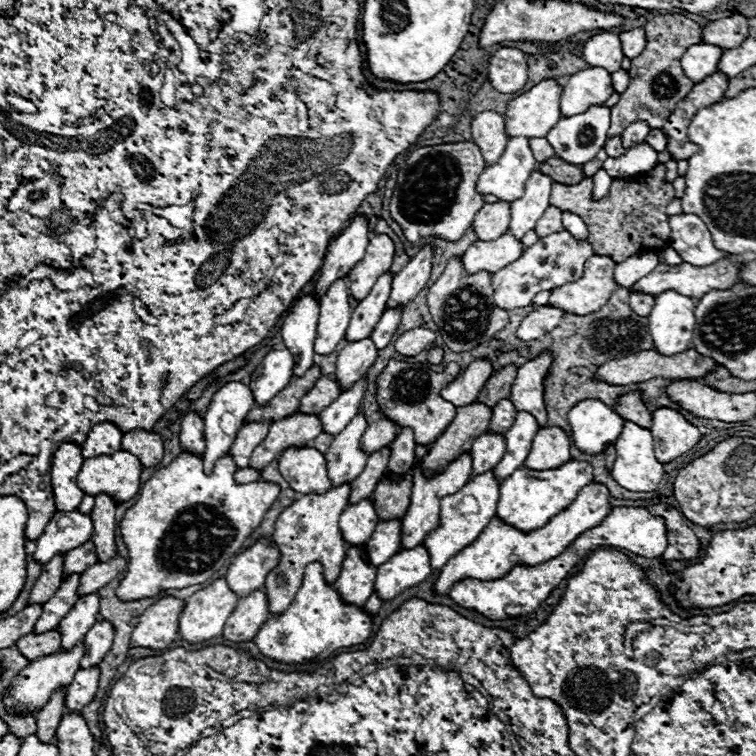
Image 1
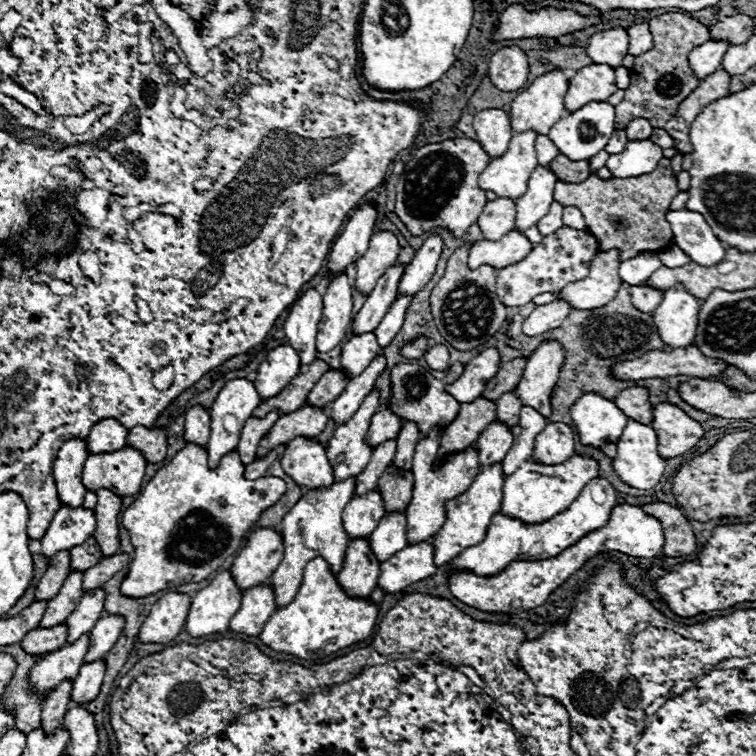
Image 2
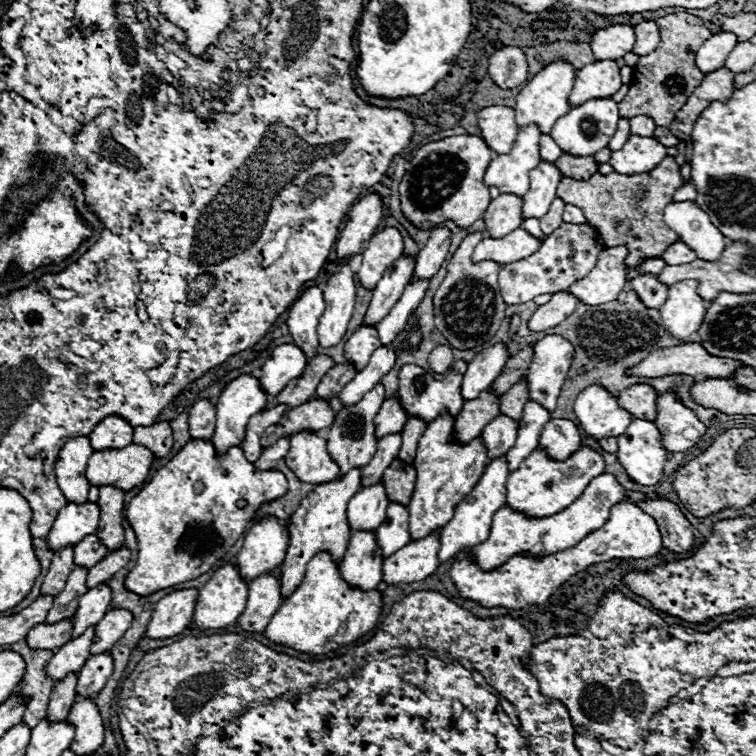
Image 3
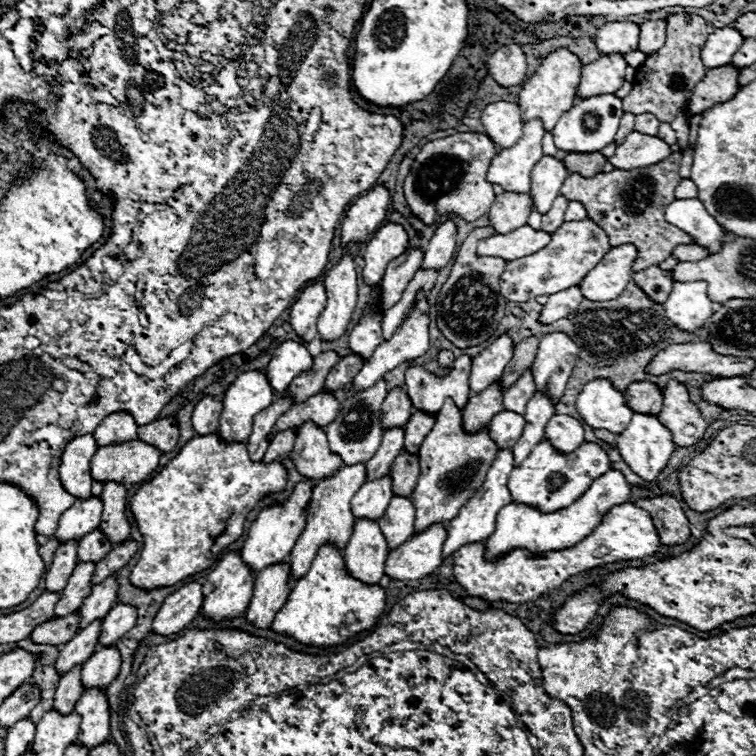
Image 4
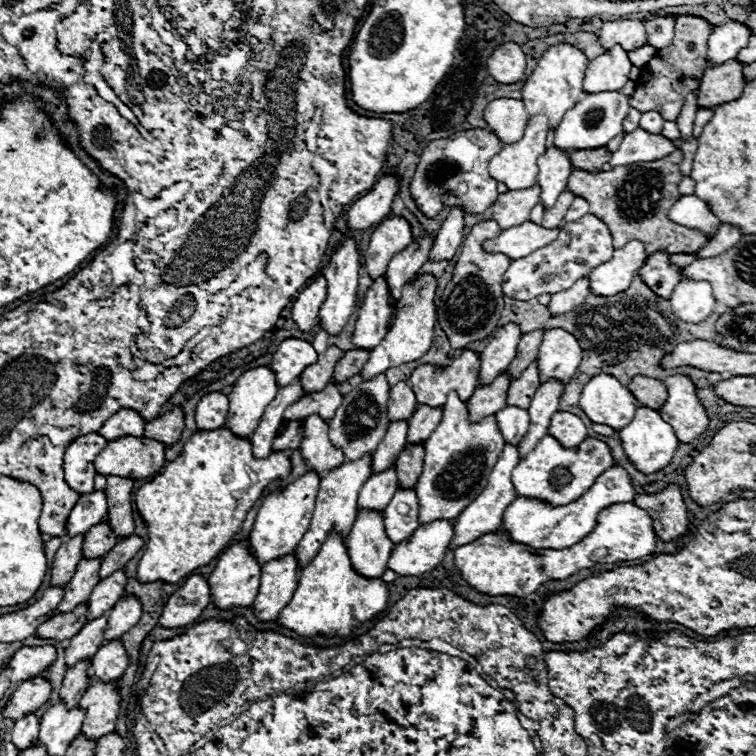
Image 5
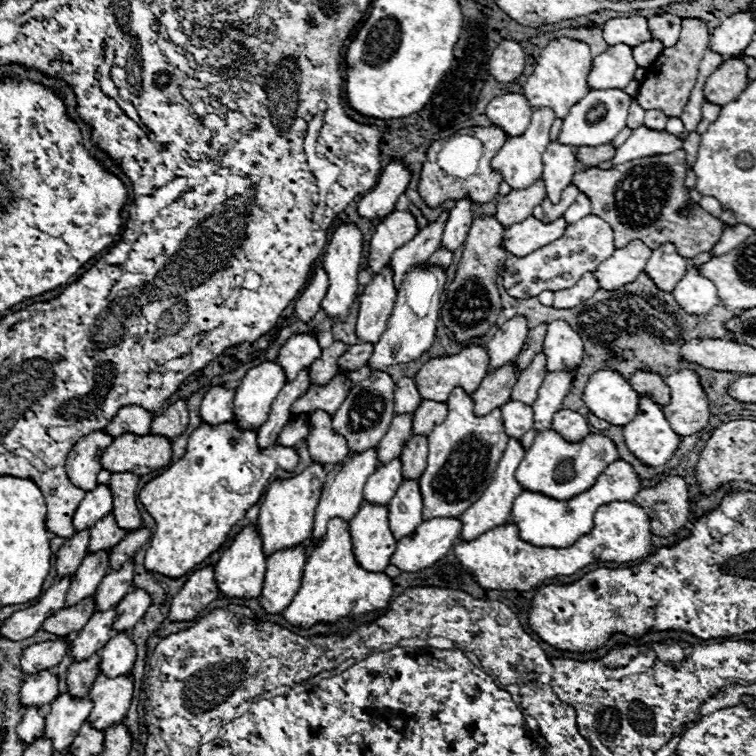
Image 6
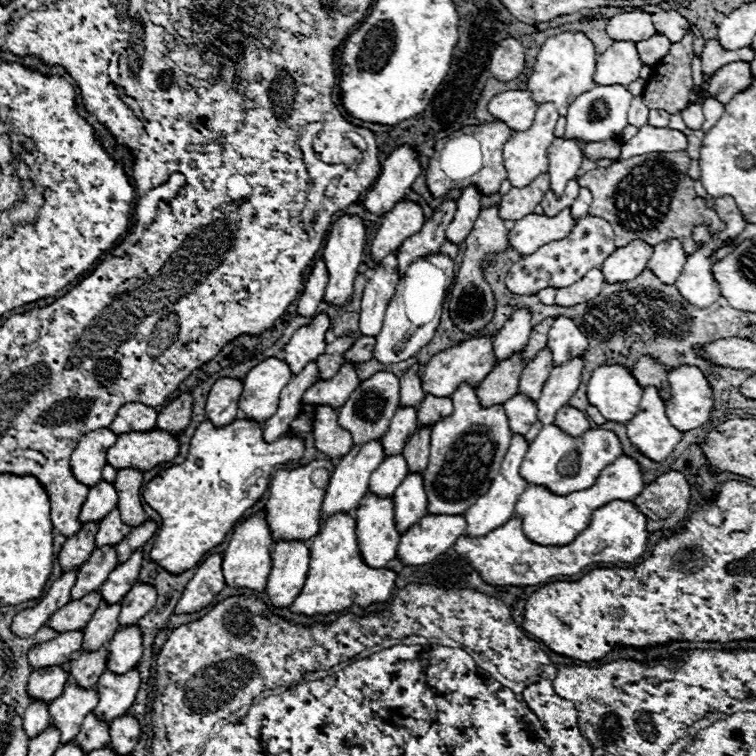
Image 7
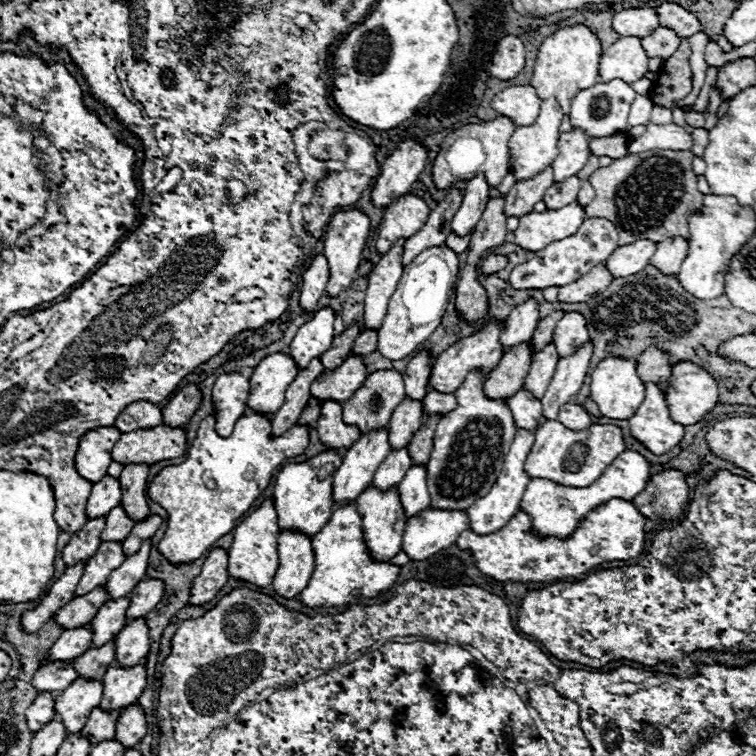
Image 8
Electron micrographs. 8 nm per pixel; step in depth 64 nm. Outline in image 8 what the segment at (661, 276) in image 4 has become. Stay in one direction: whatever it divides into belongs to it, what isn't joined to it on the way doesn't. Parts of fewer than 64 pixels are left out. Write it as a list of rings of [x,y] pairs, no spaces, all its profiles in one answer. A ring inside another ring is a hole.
[[[680,236],[676,238],[668,238],[658,242],[658,248],[650,260],[650,264],[654,264],[656,268],[660,268],[666,274],[678,274],[680,272],[680,264],[686,258],[688,252],[688,242]]]

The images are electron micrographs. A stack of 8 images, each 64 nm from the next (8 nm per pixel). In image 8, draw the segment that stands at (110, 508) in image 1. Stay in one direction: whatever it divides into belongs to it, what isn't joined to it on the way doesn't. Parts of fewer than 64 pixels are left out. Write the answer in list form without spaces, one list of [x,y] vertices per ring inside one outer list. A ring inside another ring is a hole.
[[[128,464],[128,466],[124,466],[124,470],[120,474],[122,490],[124,490],[120,506],[136,522],[150,516],[150,506],[148,506],[148,498],[146,498],[148,472],[150,472],[150,466],[146,466],[146,464]]]

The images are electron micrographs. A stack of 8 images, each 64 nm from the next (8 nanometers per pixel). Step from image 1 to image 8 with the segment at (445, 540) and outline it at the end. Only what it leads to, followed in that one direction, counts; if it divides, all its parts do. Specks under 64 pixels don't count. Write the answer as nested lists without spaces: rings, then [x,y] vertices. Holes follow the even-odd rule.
[[[518,430],[518,436],[514,438],[514,444],[510,446],[510,452],[506,456],[506,464],[498,476],[498,480],[494,482],[494,488],[490,490],[490,496],[484,496],[482,500],[476,500],[466,512],[470,516],[470,528],[476,532],[476,534],[490,534],[490,532],[496,532],[500,528],[504,528],[512,518],[514,514],[520,510],[520,502],[522,502],[522,494],[530,482],[530,476],[526,474],[524,470],[524,464],[526,464],[526,458],[534,446],[534,432],[532,430]]]

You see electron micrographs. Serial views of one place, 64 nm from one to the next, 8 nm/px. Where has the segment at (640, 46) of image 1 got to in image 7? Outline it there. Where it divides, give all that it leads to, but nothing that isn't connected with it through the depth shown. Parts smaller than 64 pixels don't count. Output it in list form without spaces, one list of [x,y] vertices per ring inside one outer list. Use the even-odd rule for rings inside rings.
[[[660,10],[652,16],[654,26],[658,32],[666,34],[672,42],[678,42],[686,36],[686,32],[692,28],[692,22],[688,22],[682,14],[676,10]]]

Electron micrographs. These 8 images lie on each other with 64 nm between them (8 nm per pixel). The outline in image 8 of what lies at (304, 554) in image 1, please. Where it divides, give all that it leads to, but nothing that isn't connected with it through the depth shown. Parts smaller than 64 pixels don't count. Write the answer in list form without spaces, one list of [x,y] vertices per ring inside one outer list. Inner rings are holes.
[[[376,430],[370,434],[362,434],[354,446],[350,446],[344,454],[344,462],[334,474],[334,500],[336,504],[346,504],[356,500],[360,492],[368,488],[374,478],[376,468],[390,452],[388,430]]]

